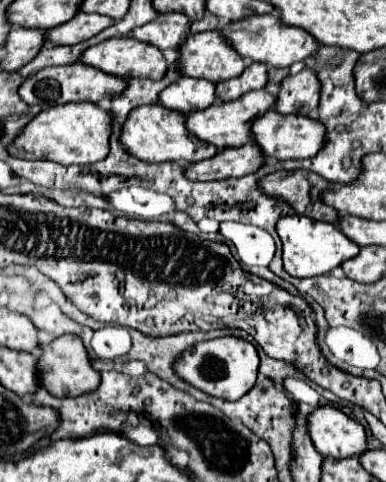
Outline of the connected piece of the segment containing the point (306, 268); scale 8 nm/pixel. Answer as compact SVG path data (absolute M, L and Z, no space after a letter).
M292 214L284 216L278 222L278 236L282 240L282 260L284 260L284 270L294 276L294 278L310 278L310 276L322 276L340 266L342 262L358 256L360 248L354 244L350 238L342 234L340 228L328 222L316 222L308 216Z

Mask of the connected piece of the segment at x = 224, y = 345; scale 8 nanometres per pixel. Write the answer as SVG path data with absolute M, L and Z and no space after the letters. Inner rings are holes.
M224 336L224 338L216 338L216 340L206 340L206 342L198 342L194 346L188 348L188 352L184 350L176 360L174 360L174 372L188 382L190 386L216 396L216 398L224 398L224 400L238 400L240 396L248 394L252 384L256 382L258 376L258 352L256 348L236 336Z

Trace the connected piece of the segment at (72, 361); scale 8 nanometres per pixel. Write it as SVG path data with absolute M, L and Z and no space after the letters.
M66 334L52 340L50 344L40 344L38 348L40 348L36 362L38 380L52 396L80 396L84 392L92 392L92 388L100 384L100 374L90 366L88 352L78 336Z

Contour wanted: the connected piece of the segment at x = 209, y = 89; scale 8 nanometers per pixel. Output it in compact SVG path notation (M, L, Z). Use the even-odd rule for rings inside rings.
M182 76L178 82L162 90L160 104L164 108L190 114L212 106L216 100L214 92L216 92L216 84L206 80L188 80L188 76Z

